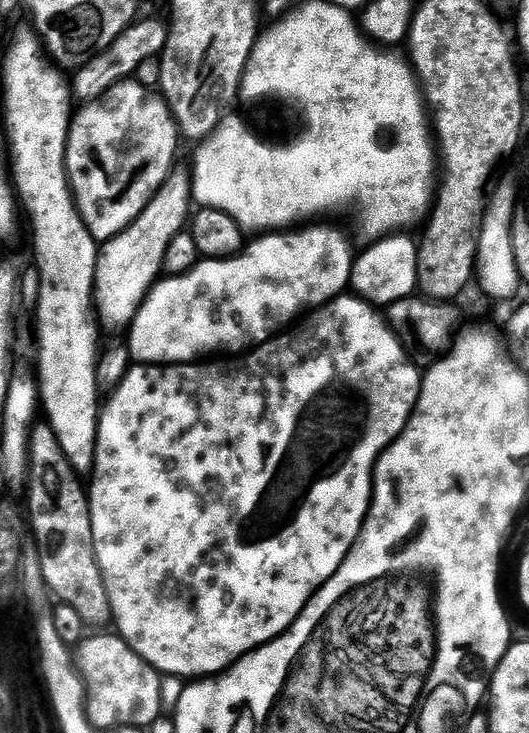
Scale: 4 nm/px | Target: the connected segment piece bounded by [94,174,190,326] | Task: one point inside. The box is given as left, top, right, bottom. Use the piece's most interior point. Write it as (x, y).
(126, 272)

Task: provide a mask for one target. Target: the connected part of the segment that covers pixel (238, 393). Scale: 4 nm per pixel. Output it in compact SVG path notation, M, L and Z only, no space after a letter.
M341 294L331 300L323 308L317 308L311 313L309 324L301 323L295 330L287 334L281 334L267 344L261 344L259 348L241 355L239 358L220 358L217 364L212 362L189 362L186 364L154 364L133 363L122 382L115 385L112 397L107 397L100 414L100 434L98 437L98 449L94 473L100 483L100 493L91 497L92 505L92 545L96 547L98 566L102 570L104 584L108 587L108 597L112 607L112 620L116 624L115 631L136 651L147 664L152 665L157 672L168 676L192 676L188 678L212 678L217 674L227 673L237 661L245 656L264 647L272 640L284 635L295 624L296 619L303 614L313 596L331 580L332 575L339 572L348 553L357 547L363 533L364 525L369 519L368 507L372 504L372 471L383 457L384 453L404 435L404 429L408 427L418 405L422 399L422 372L416 369L414 361L408 357L406 349L400 345L400 340L388 329L388 324L379 316L377 309L367 300L355 294Z

